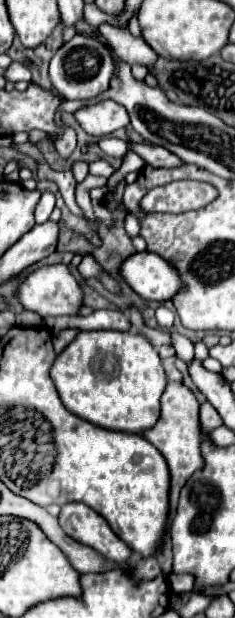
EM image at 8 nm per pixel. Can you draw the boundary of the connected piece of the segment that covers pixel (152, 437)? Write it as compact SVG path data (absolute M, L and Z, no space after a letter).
M168 382L164 388L164 394L160 398L158 422L152 428L142 432L142 436L160 450L160 454L164 456L168 470L170 470L170 514L168 514L168 520L174 518L176 498L180 494L180 488L186 484L186 480L192 476L192 472L196 472L196 468L200 468L200 464L204 464L202 456L200 456L202 434L200 434L198 410L200 410L198 400L190 392L190 388L186 388L182 382Z

